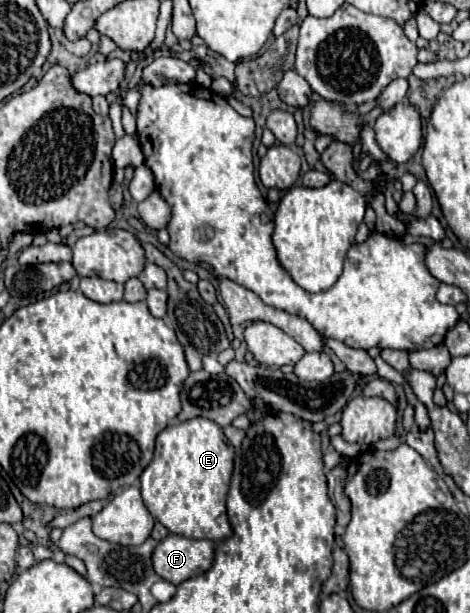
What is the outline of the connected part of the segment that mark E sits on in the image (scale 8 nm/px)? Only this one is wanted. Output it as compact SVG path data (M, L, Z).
M192 418L168 426L156 438L154 458L140 476L144 504L172 534L208 540L230 538L232 526L226 514L226 496L232 468L234 448L226 442L226 436L216 422Z

